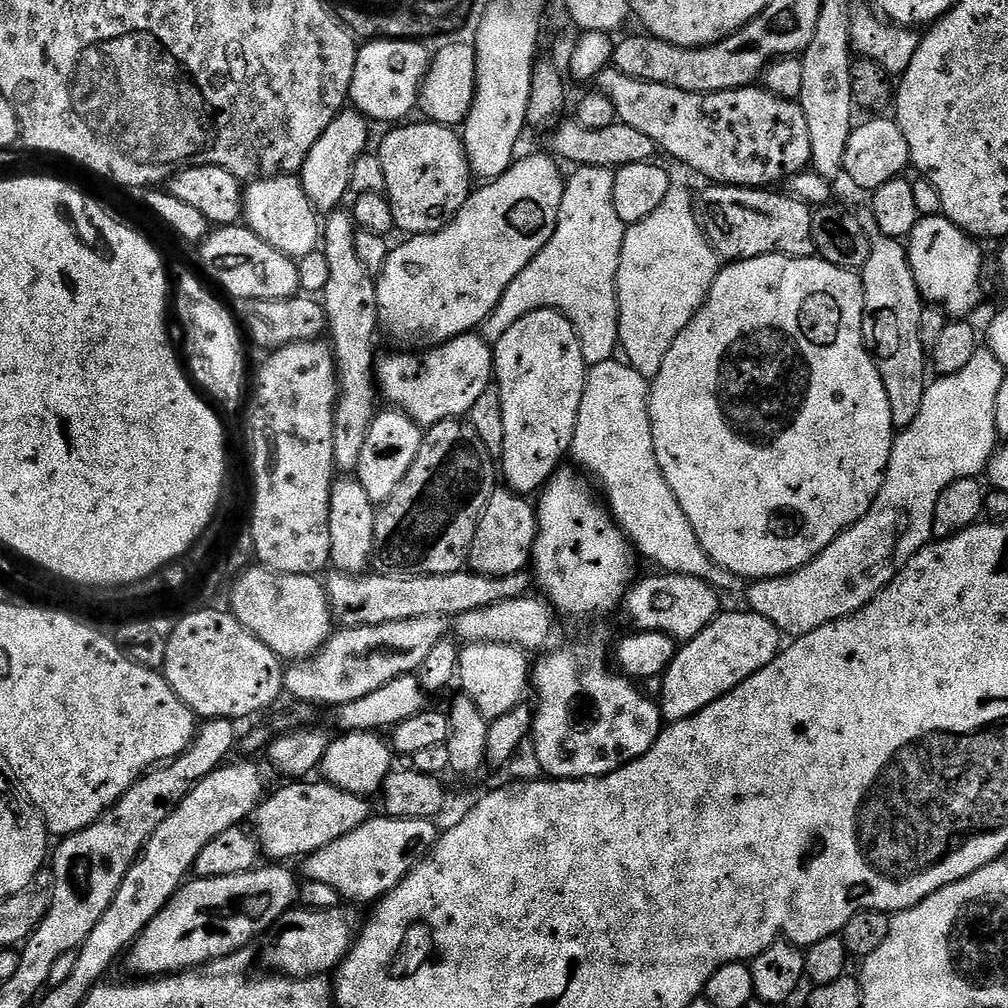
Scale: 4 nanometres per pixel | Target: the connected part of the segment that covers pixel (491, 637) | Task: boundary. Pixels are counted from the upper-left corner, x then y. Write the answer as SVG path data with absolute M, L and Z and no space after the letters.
M535 595L510 598L506 602L498 602L482 610L470 610L455 617L455 639L464 644L515 644L517 648L523 648L529 653L561 647L562 639L556 629L557 613L547 600Z

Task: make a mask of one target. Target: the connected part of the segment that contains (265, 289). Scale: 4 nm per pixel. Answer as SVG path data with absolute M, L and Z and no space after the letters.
M220 226L209 231L198 251L203 275L221 284L230 295L237 296L237 301L288 300L300 292L296 260L262 242L247 226Z

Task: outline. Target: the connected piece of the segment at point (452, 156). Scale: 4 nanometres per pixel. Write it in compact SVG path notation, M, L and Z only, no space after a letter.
M404 122L384 136L378 155L382 174L386 174L384 192L399 231L412 236L440 232L462 210L474 188L472 168L468 165L464 141L447 124Z

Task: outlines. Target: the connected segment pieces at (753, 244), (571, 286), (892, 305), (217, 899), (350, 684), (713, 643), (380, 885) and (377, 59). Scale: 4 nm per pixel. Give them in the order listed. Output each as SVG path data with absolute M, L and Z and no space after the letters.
M708 186L694 200L696 221L709 246L724 262L749 260L759 256L799 258L815 253L812 241L813 209L791 194L779 196L776 190Z
M576 168L573 176L567 177L562 206L558 210L558 222L550 242L532 259L510 282L506 294L494 306L494 310L484 319L482 335L491 345L496 345L506 330L532 311L546 310L560 312L573 324L580 339L584 361L588 366L601 364L613 359L620 348L620 331L618 330L618 302L616 301L616 275L618 262L622 254L625 224L618 218L618 210L614 210L614 178L615 171L610 168Z
M858 210L853 213L858 220L858 226L868 236L871 242L871 254L860 270L863 286L863 336L866 349L875 362L879 376L882 378L883 388L890 403L891 424L893 429L904 431L917 418L922 406L922 398L928 385L928 358L926 349L921 342L921 314L924 300L917 288L912 268L908 264L907 247L895 237L884 236L878 229L878 222L871 210Z
M276 862L267 866L269 868L257 866L242 874L192 878L181 884L166 907L144 927L142 934L131 945L126 956L129 966L134 971L141 972L139 975L144 978L159 978L174 972L187 972L190 968L199 968L201 964L209 964L211 960L247 949L248 943L255 936L263 937L269 930L275 929L283 916L293 911L297 903L298 876L296 880L295 874L288 869L291 867L281 866Z
M445 617L410 618L406 622L386 622L382 626L358 626L357 628L340 628L333 631L319 652L292 663L284 669L284 692L292 695L296 702L313 706L320 704L345 704L358 698L366 698L366 694L374 694L378 686L386 686L386 682L394 682L394 678L415 673L426 662L426 654L438 643L445 639Z
M751 610L744 612L721 611L702 634L679 645L676 656L664 671L658 695L661 717L665 721L685 720L734 690L746 678L758 674L782 650L782 634L762 614Z
M377 815L358 826L358 830L350 830L350 834L338 838L338 842L330 842L330 846L322 846L322 850L303 857L303 879L324 882L338 892L341 901L371 905L397 888L431 852L438 839L438 831L432 824L435 823L431 819Z
M373 40L357 51L348 99L351 107L369 121L404 122L418 108L420 87L428 73L430 51L420 40Z

